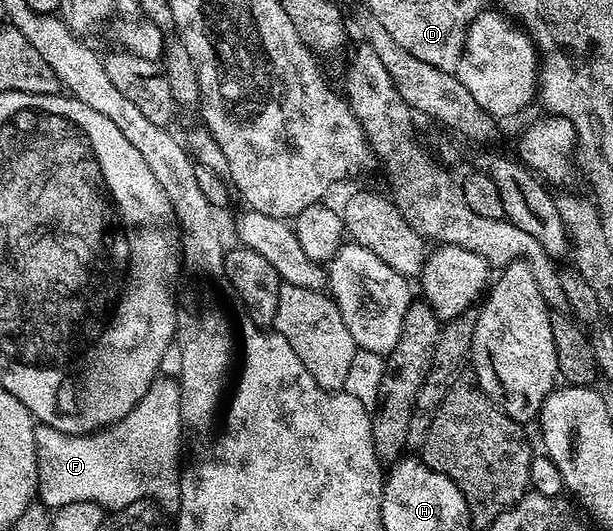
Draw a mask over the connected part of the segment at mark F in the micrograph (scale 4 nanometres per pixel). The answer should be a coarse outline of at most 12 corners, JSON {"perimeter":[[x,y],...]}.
{"perimeter":[[174,377],[94,434],[36,425],[44,507],[178,503]]}

